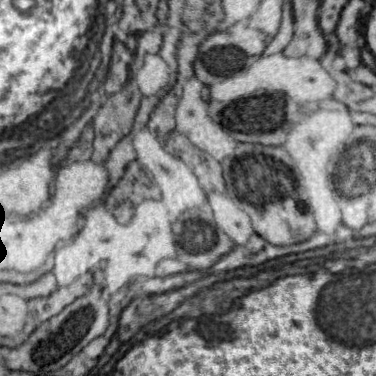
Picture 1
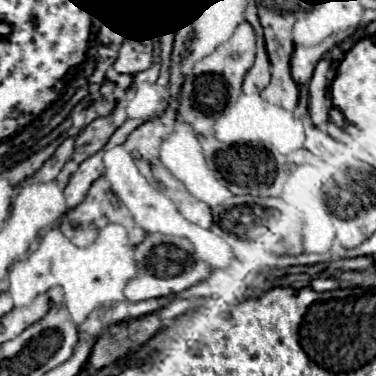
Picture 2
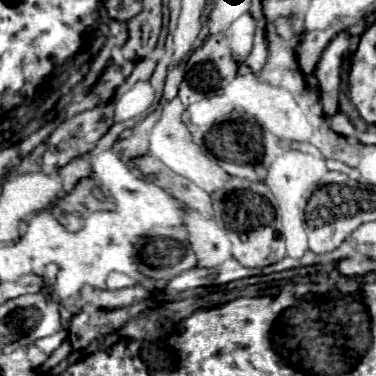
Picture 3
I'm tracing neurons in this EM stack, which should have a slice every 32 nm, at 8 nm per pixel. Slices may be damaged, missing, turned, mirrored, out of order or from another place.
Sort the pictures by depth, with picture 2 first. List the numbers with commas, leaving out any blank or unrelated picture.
2, 1, 3

